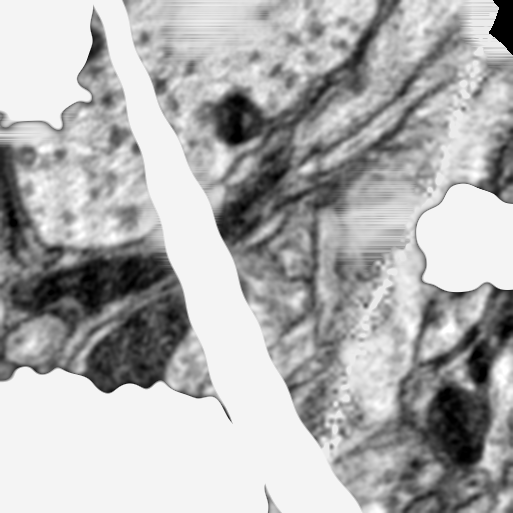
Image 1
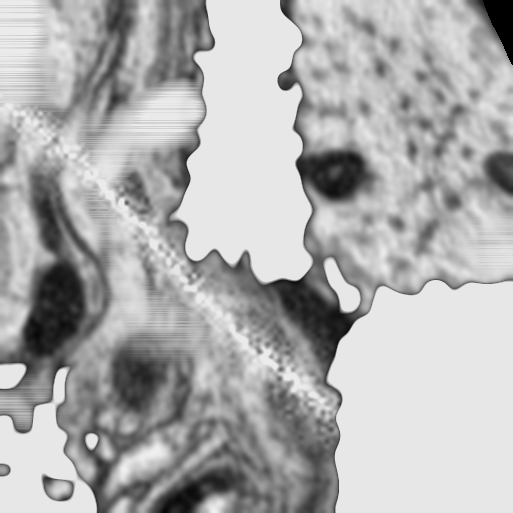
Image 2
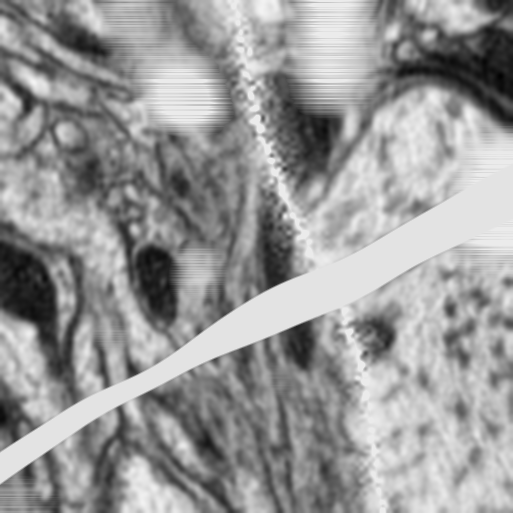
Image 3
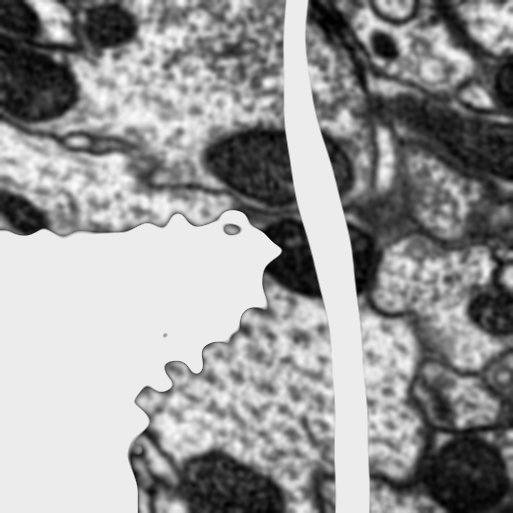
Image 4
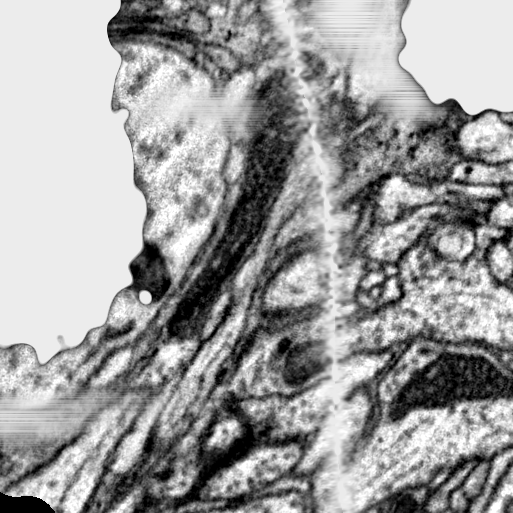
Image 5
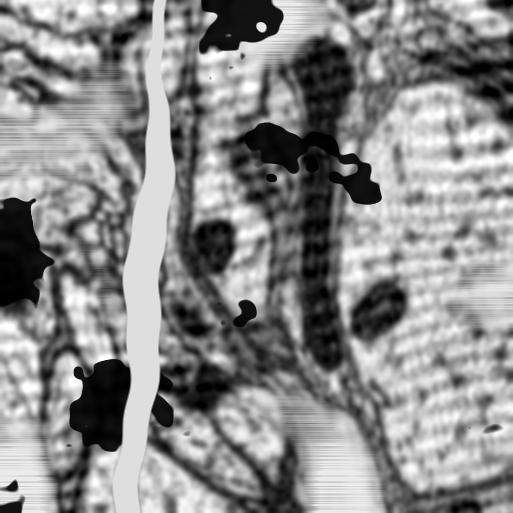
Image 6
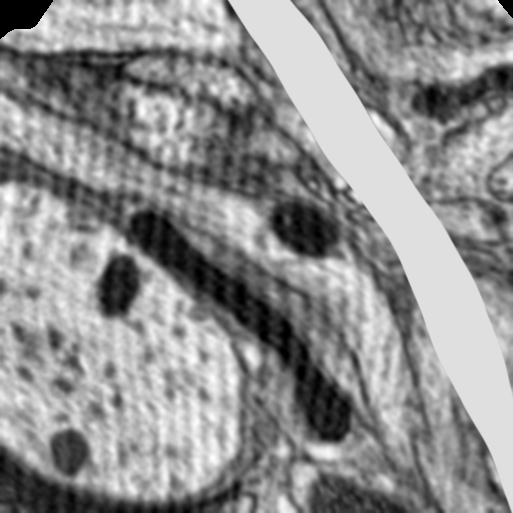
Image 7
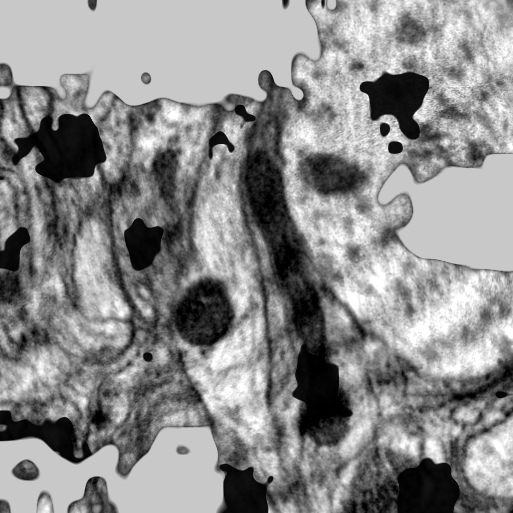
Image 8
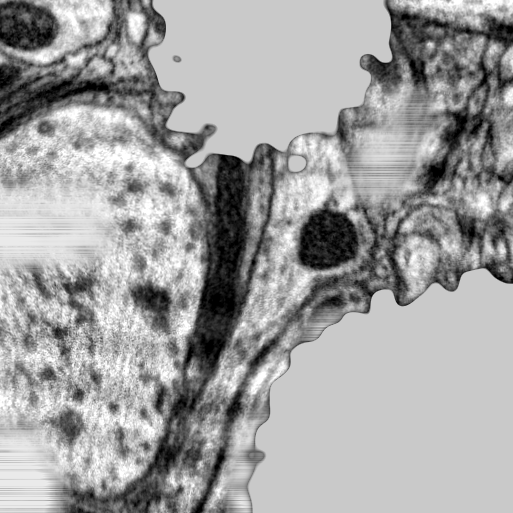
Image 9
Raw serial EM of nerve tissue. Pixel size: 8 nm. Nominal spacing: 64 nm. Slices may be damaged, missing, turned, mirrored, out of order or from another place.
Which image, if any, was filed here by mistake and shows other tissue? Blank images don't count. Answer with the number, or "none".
4

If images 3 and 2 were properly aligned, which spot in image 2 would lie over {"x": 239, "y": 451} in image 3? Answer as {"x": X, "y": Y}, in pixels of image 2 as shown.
{"x": 148, "y": 84}

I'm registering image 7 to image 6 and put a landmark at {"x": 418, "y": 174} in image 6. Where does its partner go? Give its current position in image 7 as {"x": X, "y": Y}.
{"x": 185, "y": 408}

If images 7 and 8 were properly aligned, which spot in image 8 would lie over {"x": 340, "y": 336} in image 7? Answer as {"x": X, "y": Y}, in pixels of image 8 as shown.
{"x": 269, "y": 376}

